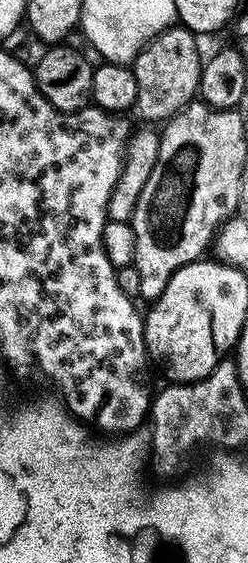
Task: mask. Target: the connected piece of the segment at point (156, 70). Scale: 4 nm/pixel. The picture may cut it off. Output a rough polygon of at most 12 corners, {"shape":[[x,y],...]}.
{"shape":[[165,28],[134,61],[134,110],[151,125],[199,94],[194,31]]}

